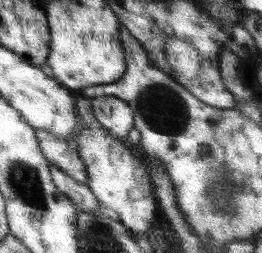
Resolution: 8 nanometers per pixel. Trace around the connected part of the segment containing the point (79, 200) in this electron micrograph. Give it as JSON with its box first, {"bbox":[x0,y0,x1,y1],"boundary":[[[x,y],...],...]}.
{"bbox":[51,164,102,211],"boundary":[[[51,164],[51,175],[56,187],[70,198],[75,207],[84,211],[102,210],[98,199],[86,184],[72,179],[67,173],[54,166],[54,164]]]}

